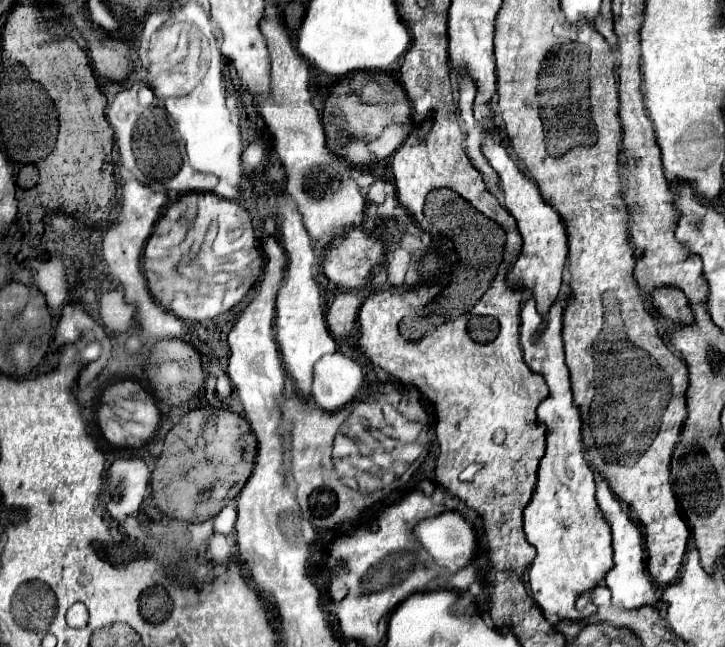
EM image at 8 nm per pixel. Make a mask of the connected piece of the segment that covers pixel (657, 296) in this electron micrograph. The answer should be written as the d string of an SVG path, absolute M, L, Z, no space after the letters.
M656 289L652 295L652 301L656 303L660 315L666 319L674 319L676 323L690 323L692 321L692 309L688 307L688 299L678 289Z

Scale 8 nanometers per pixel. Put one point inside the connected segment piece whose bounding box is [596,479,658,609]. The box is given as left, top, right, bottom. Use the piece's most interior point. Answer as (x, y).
(631, 586)

